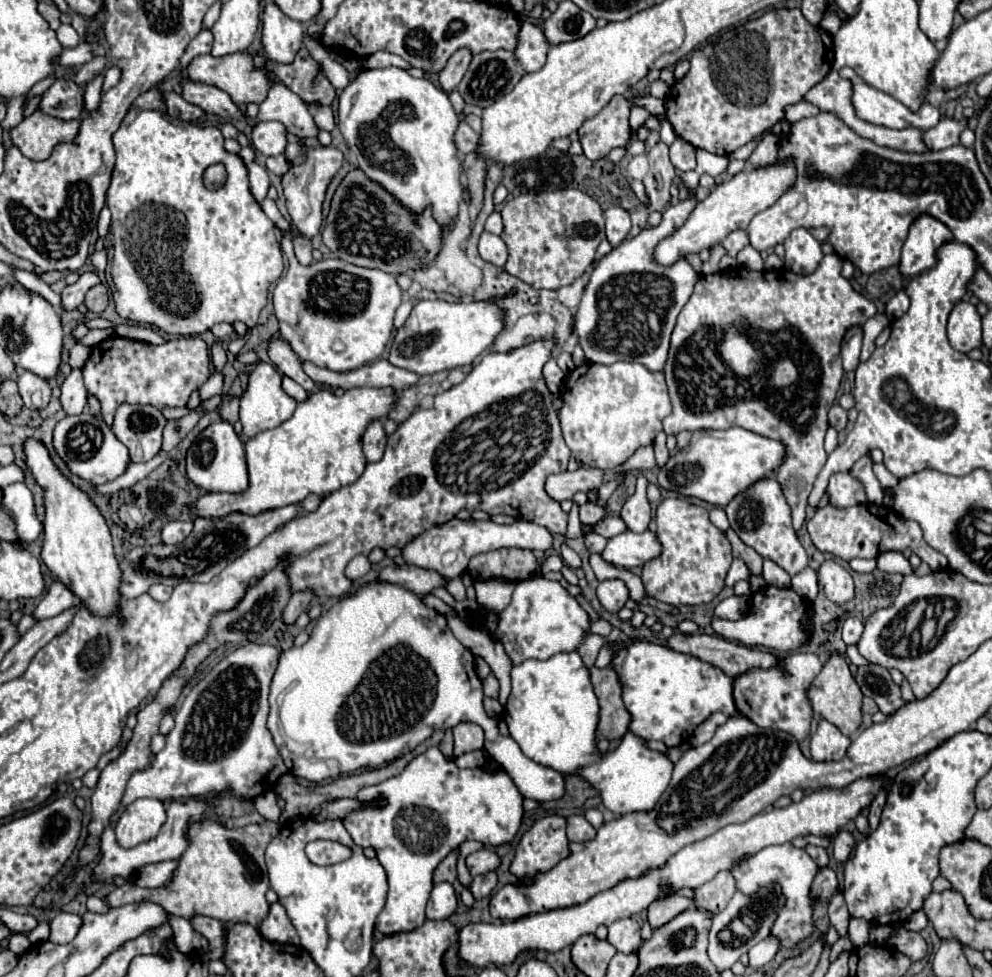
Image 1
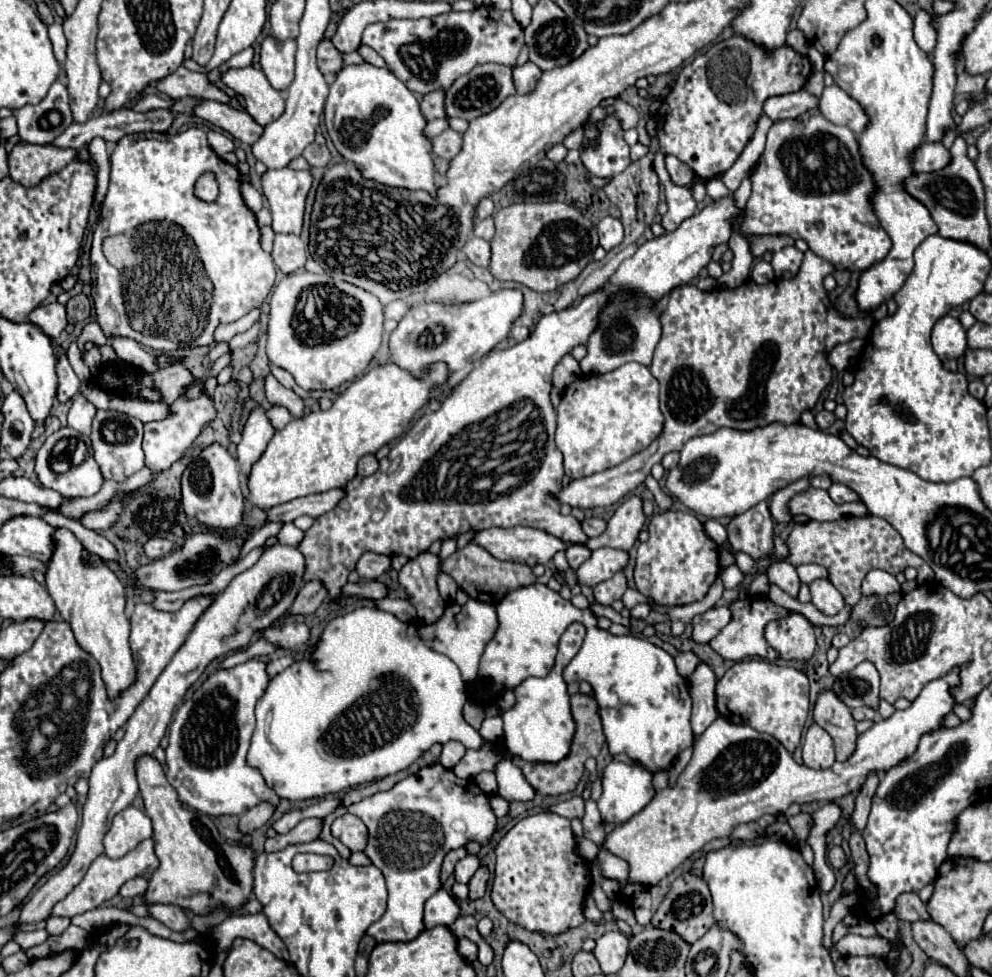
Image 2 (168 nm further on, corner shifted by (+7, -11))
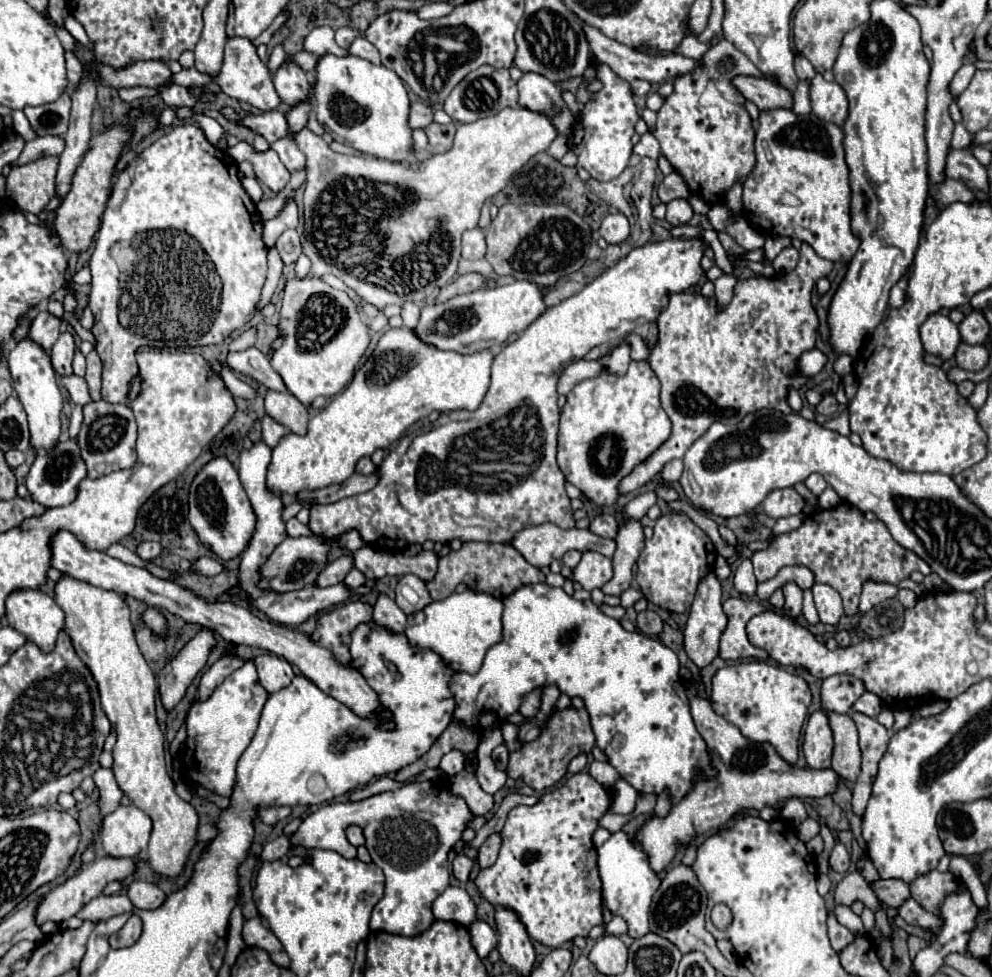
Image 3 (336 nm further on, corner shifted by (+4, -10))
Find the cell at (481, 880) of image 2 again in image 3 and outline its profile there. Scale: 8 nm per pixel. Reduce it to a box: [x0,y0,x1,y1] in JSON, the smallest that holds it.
[478,833,500,869]

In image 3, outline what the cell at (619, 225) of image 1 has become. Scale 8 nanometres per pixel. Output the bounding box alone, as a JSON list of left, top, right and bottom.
[598,213,630,243]

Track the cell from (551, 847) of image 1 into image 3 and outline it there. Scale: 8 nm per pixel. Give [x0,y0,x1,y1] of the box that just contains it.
[474,771,612,949]

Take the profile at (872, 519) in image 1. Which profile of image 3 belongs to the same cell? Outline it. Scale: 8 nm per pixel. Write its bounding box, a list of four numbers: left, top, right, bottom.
[752,501,932,617]

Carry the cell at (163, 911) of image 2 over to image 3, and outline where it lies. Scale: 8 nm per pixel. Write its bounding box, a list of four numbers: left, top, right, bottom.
[128,881,166,909]

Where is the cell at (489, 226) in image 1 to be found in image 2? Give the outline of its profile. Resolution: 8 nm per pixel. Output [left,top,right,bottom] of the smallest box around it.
[474,218,495,241]

